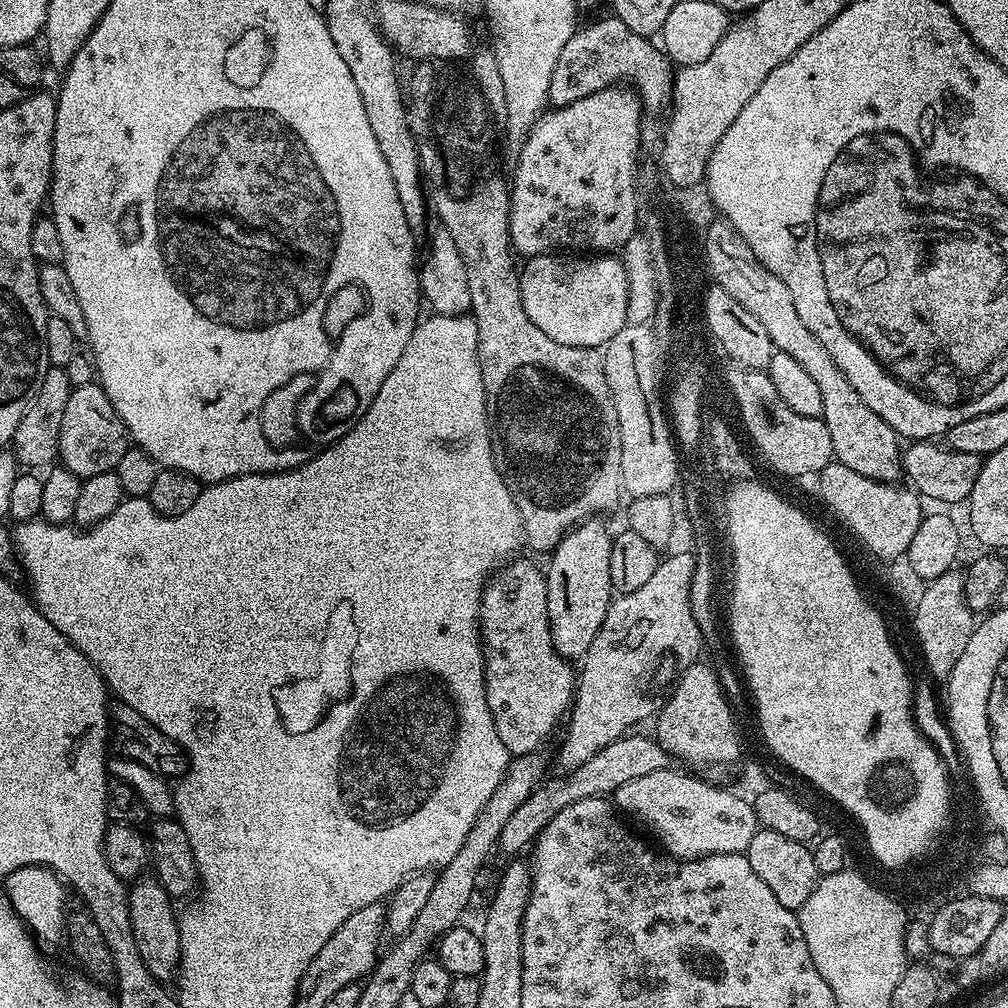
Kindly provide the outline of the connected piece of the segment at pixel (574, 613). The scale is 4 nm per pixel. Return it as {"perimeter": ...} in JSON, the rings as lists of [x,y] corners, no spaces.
{"perimeter":[[[593,518],[584,520],[581,524],[577,524],[575,528],[569,530],[563,538],[558,542],[558,546],[553,548],[550,553],[548,568],[546,564],[546,579],[548,582],[548,617],[550,618],[550,634],[554,642],[554,650],[559,656],[563,656],[569,662],[579,661],[586,654],[586,650],[590,650],[590,642],[594,642],[594,637],[598,634],[598,629],[602,626],[602,618],[606,618],[606,610],[610,607],[614,599],[614,589],[610,582],[610,550],[612,549],[613,533],[608,532],[608,528],[603,524],[603,519]]]}

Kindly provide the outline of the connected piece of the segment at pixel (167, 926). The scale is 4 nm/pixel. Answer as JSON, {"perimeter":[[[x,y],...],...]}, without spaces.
{"perimeter":[[[140,878],[128,888],[130,927],[134,929],[134,942],[138,942],[138,954],[146,962],[146,970],[161,982],[175,977],[180,961],[180,921],[177,909],[172,909],[173,897],[155,878]]]}

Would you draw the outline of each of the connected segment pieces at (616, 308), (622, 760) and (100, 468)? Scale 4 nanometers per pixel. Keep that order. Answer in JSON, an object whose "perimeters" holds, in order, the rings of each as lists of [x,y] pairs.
{"perimeters":[[[[545,254],[529,256],[523,263],[519,269],[522,306],[526,306],[530,322],[534,322],[542,334],[554,338],[554,342],[562,342],[562,346],[603,349],[628,323],[628,279],[623,259],[612,254]]],[[[625,734],[620,736],[614,742],[610,742],[610,746],[598,750],[598,754],[594,754],[594,758],[582,762],[582,766],[571,769],[567,774],[560,774],[564,776],[558,777],[557,780],[545,779],[543,783],[533,788],[531,794],[526,798],[526,802],[522,802],[522,806],[518,806],[518,810],[514,810],[514,814],[510,814],[510,822],[506,822],[506,826],[500,835],[499,851],[520,854],[524,847],[527,849],[535,841],[541,830],[552,821],[554,814],[566,810],[566,806],[570,806],[574,802],[582,802],[582,798],[594,798],[595,796],[611,797],[619,788],[626,786],[626,782],[634,782],[634,778],[642,778],[645,774],[654,774],[654,770],[662,770],[669,767],[669,754],[666,750],[662,750],[662,746],[655,738],[651,735],[636,735]]],[[[96,382],[73,388],[66,402],[66,414],[62,414],[59,463],[85,481],[94,478],[94,474],[115,470],[129,446],[128,428],[118,410],[114,410],[106,390]]]]}

